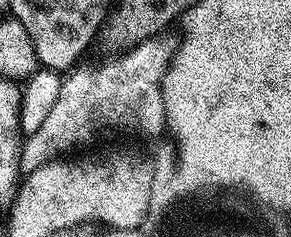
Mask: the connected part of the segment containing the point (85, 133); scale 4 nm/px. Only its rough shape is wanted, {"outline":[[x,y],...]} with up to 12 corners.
{"outline":[[163,39],[60,81],[30,173],[99,128],[165,131]]}

